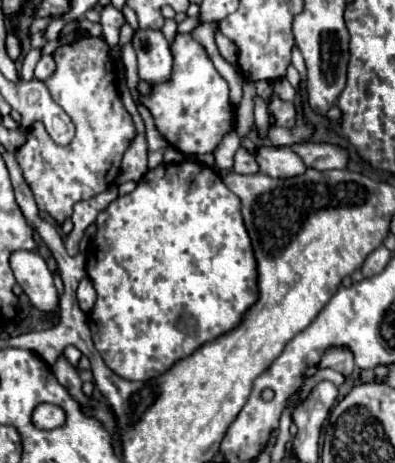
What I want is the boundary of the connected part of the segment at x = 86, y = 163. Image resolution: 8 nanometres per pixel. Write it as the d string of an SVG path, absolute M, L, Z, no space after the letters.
M77 33L73 43L55 49L55 73L45 81L53 101L71 117L77 127L67 147L57 145L41 123L33 123L27 141L17 149L17 163L41 211L47 211L59 225L71 217L73 205L103 193L119 177L125 149L135 137L131 115L125 111L117 91L117 69L111 47L105 39Z

